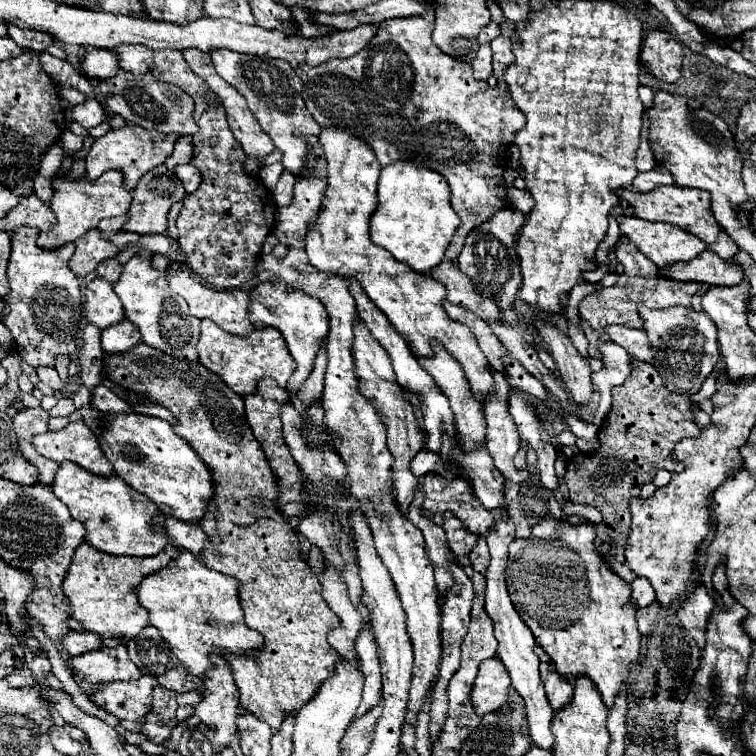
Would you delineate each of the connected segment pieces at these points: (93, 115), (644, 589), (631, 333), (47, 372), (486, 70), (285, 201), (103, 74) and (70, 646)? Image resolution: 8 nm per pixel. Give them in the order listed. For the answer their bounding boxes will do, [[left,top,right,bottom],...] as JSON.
[[65,102,105,128],[629,578,655,608],[607,326,653,364],[37,366,63,390],[471,44,493,80],[273,170,295,206],[81,48,119,78],[63,632,105,656]]

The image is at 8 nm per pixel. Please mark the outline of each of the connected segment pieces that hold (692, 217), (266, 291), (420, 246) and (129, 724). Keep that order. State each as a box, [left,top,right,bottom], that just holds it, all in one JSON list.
[[617,186,739,258],[249,282,329,394],[369,162,459,274],[87,676,153,732]]

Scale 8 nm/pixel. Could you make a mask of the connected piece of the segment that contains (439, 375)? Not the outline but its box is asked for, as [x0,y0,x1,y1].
[419,348,485,450]

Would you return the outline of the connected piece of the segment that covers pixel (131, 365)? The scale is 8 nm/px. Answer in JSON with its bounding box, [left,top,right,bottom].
[103,342,343,730]

